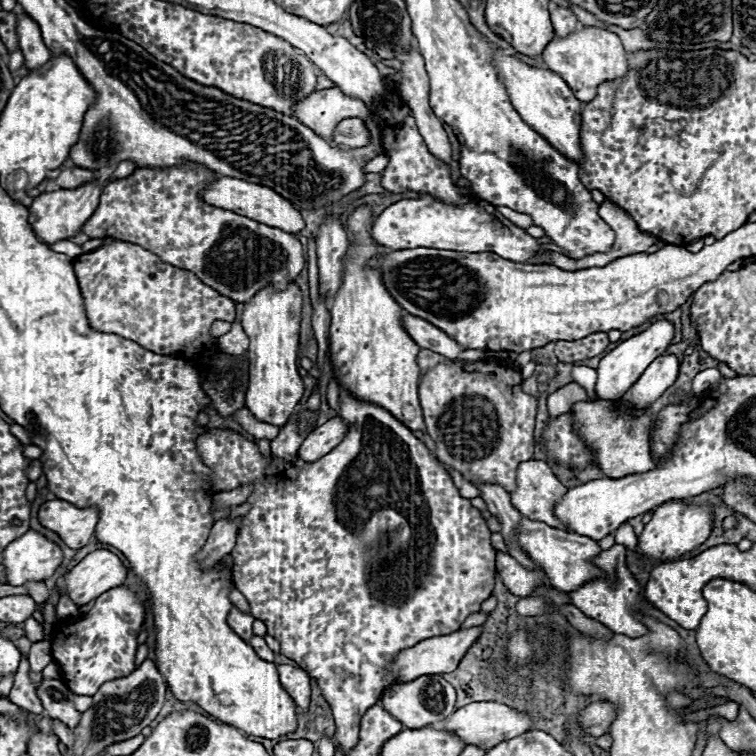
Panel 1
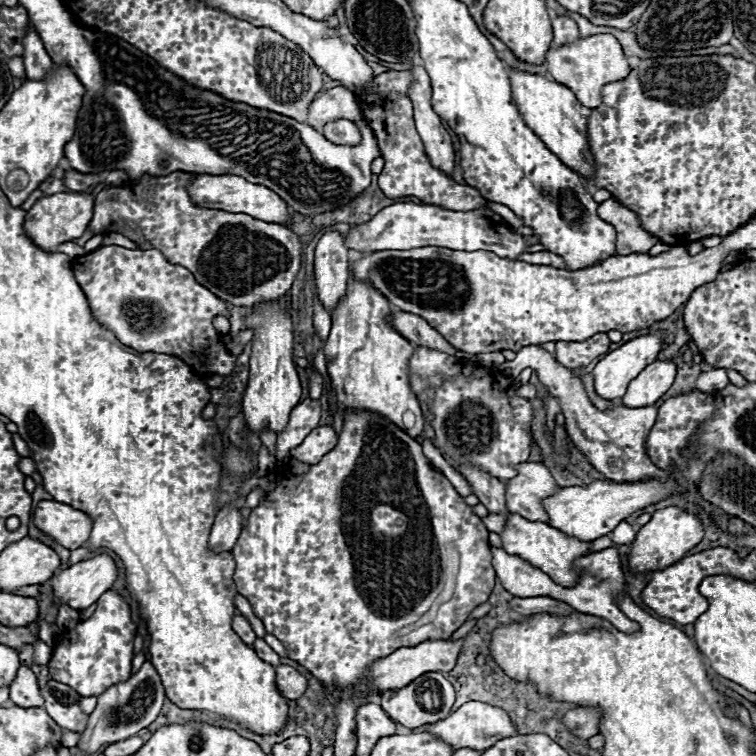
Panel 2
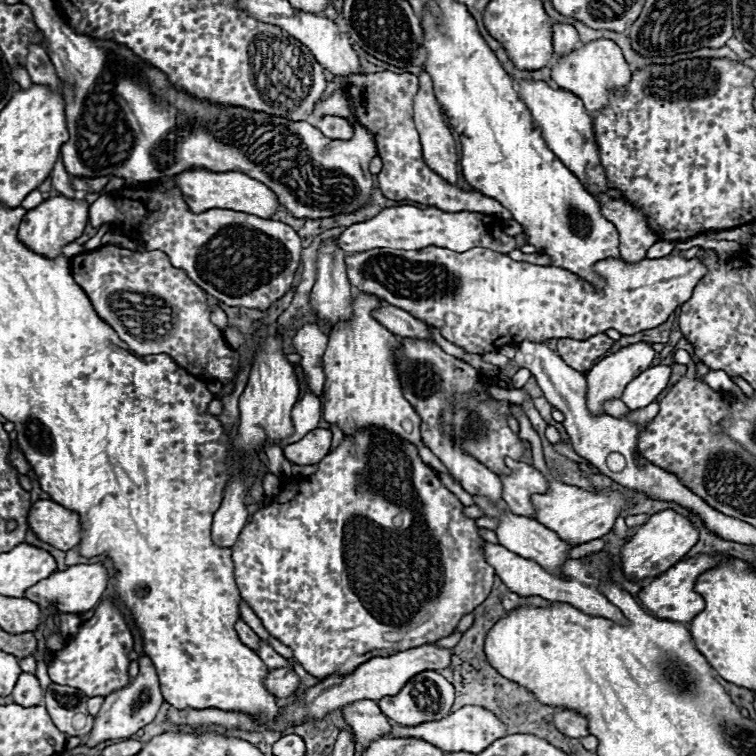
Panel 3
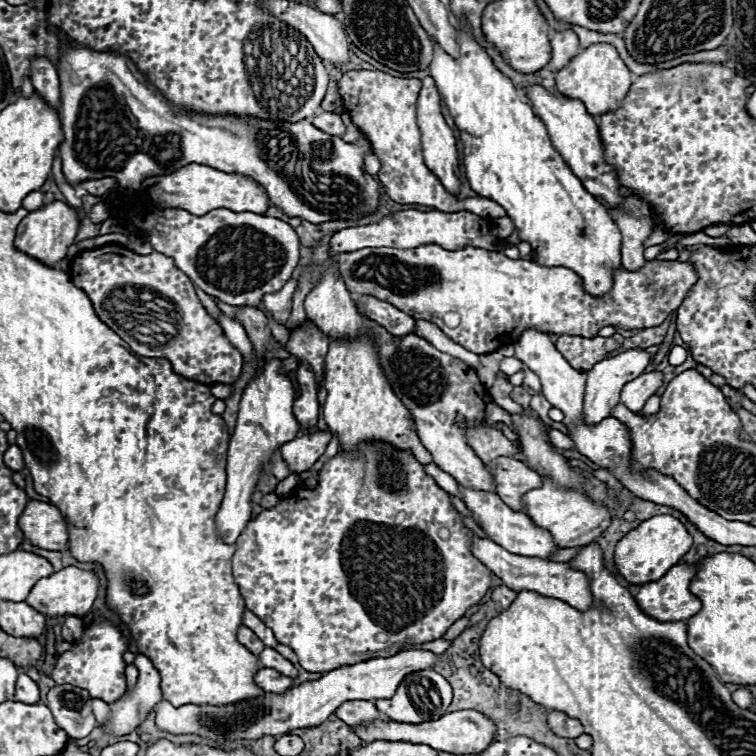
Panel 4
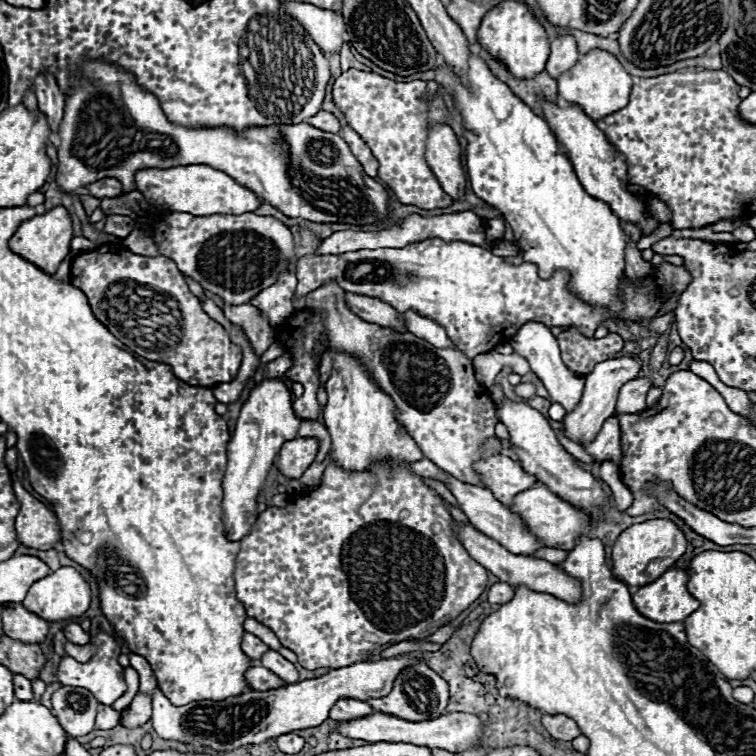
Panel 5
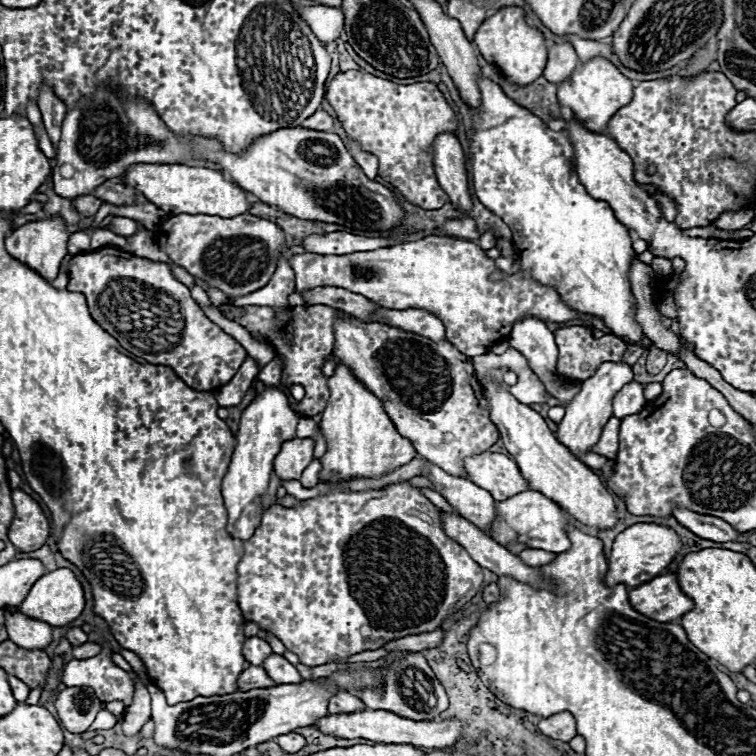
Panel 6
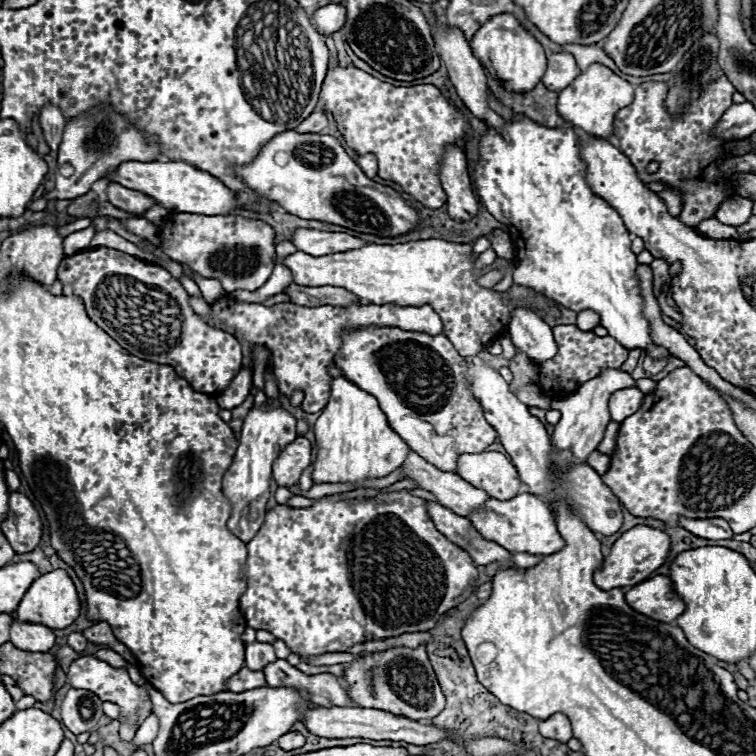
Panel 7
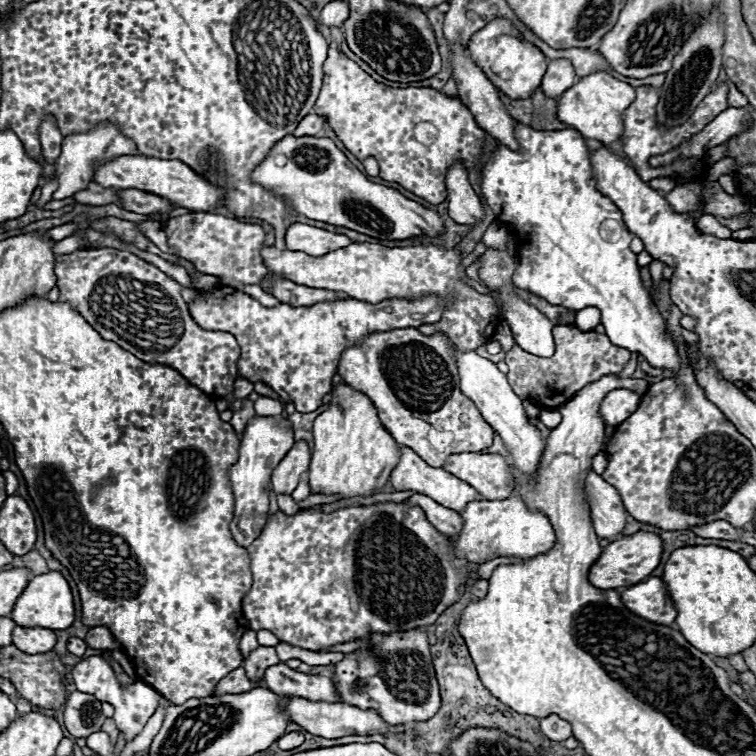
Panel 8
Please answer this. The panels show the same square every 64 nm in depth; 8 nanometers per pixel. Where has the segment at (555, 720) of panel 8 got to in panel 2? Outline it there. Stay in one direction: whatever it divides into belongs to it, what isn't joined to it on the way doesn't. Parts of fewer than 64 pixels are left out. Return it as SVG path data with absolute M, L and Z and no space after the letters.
M574 708L564 714L562 722L576 738L592 738L598 734L598 718L600 714L594 708Z

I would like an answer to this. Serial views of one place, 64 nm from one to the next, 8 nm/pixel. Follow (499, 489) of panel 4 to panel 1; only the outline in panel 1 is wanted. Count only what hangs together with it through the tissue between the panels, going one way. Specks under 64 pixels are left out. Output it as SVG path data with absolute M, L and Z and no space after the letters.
M528 460L518 466L516 488L510 492L512 506L530 520L546 522L552 528L564 528L552 514L554 502L566 494L550 466L542 460Z

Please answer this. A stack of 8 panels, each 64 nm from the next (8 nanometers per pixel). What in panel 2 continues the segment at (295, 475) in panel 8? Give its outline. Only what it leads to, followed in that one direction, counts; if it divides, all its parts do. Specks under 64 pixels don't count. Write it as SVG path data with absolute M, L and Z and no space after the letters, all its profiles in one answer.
M318 426L304 438L302 444L290 450L290 458L304 464L316 464L336 446L336 442L338 436L332 426Z

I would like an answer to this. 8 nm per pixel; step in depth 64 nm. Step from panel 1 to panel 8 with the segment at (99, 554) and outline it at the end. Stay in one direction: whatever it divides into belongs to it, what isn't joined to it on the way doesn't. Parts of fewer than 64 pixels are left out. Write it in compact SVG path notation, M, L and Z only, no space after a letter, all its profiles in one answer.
M60 572L34 576L16 600L10 618L16 622L16 626L46 626L50 630L66 630L74 622L74 602L66 578Z

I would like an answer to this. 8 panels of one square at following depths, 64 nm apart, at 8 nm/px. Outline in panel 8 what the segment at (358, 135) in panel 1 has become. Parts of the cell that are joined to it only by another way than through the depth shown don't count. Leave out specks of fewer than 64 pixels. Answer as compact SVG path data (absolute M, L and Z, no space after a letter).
M308 114L306 118L302 118L302 122L298 124L298 128L294 130L294 136L314 136L322 130L324 120L318 114Z

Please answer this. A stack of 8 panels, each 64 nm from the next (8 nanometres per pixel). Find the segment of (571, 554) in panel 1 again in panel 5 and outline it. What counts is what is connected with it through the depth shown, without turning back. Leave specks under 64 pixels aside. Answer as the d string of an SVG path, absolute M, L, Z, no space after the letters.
M446 474L446 488L454 494L460 510L468 516L468 520L486 536L494 538L496 542L500 542L502 546L506 546L506 550L510 550L512 554L532 554L540 548L544 548L538 538L534 538L530 532L526 532L522 520L514 514L510 514L510 510L504 508L502 502L498 502L494 498L494 494L488 490L488 488L482 488L482 486L474 486L474 484L464 484L460 480L456 480L454 476Z

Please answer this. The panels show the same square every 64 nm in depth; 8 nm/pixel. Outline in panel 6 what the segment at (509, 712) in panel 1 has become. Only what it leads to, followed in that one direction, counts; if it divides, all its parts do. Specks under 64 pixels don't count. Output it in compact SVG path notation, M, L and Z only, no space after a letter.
M358 710L358 712L346 712L346 714L326 714L318 718L314 724L322 734L336 736L336 738L366 738L372 742L386 742L386 744L412 744L416 748L448 748L458 742L462 724L458 720L444 720L444 722L416 722L402 716L396 716L394 712L386 710Z

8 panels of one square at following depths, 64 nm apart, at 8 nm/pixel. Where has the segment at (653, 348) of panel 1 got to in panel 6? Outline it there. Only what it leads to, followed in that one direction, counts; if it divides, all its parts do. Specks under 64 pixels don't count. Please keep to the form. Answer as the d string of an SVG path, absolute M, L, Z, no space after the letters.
M606 362L606 364L602 364L596 370L596 374L592 378L588 378L586 382L582 382L580 392L570 402L558 402L556 398L548 398L550 406L562 406L566 410L564 420L558 424L556 440L560 444L564 444L576 458L580 458L582 454L590 452L590 448L600 440L606 422L612 418L612 406L610 406L610 402L612 402L614 394L618 390L622 390L622 386L630 384L632 380L634 380L632 378L632 370L624 362L620 362L620 364Z

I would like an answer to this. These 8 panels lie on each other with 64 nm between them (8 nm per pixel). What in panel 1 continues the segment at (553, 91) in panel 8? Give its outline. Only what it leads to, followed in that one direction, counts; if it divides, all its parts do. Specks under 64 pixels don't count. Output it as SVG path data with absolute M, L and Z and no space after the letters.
M552 8L552 26L554 26L554 32L556 32L556 38L564 38L572 32L578 30L578 20L574 18L574 14L570 12L570 8Z

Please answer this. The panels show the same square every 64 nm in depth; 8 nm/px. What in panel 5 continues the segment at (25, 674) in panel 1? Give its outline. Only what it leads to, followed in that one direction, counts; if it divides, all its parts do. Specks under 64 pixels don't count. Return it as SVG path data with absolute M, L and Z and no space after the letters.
M16 674L14 676L14 696L16 696L16 700L30 702L32 700L32 682L22 678L20 674Z

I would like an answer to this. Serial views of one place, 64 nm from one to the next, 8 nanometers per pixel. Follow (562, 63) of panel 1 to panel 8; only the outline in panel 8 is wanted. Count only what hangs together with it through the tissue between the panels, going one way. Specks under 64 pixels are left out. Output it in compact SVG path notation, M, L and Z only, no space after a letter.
M594 72L586 78L580 78L570 90L566 90L558 104L558 120L566 126L578 130L584 138L592 138L602 142L604 146L612 146L622 136L622 112L630 102L634 102L634 88L626 82L612 78L606 72Z

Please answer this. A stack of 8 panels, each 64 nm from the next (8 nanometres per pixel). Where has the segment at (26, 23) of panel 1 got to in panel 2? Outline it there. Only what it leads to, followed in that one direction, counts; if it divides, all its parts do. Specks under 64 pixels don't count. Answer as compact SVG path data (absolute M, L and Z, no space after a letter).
M30 30L24 40L24 66L26 66L26 76L30 80L44 80L52 72L52 60L46 54L42 40L34 30Z

